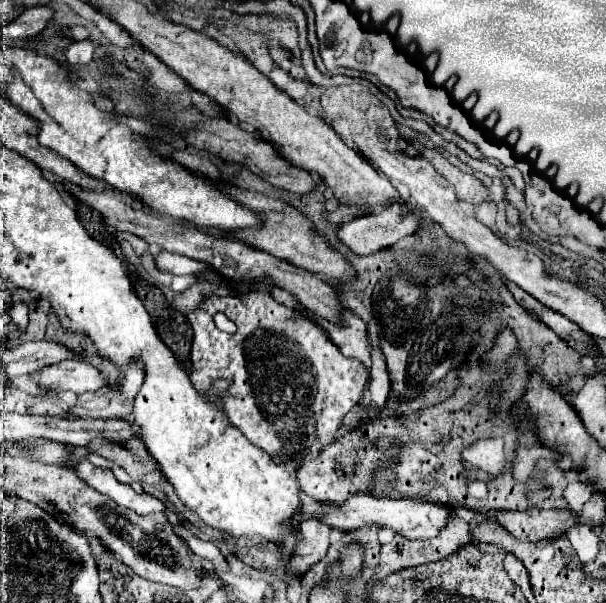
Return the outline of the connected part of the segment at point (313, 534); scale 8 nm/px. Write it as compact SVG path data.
M318 516L306 518L302 524L302 538L296 544L294 556L292 556L292 570L304 574L308 572L316 562L320 562L330 546L330 532L328 524L324 524Z

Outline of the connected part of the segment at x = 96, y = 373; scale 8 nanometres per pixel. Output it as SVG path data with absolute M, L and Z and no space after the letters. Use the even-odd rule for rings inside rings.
M64 360L56 366L42 368L40 372L32 374L38 386L50 390L72 390L76 394L82 392L96 392L108 384L108 374L88 362L72 362Z

